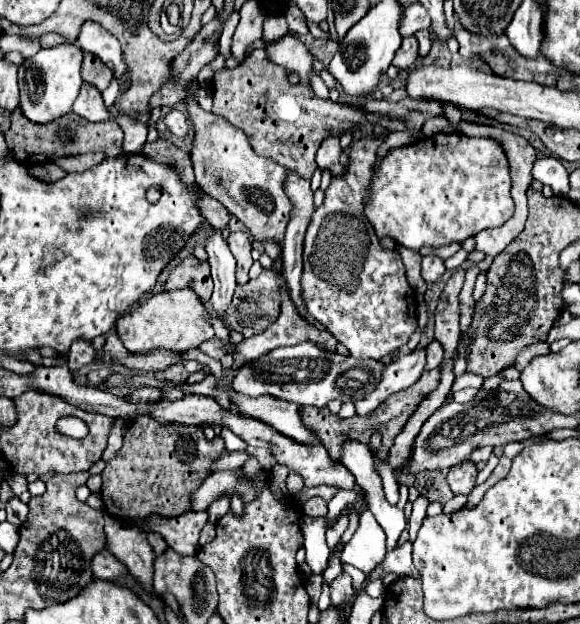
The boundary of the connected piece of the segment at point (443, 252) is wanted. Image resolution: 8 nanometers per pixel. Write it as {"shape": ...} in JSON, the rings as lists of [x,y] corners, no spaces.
{"shape":[[[454,243],[448,246],[439,247],[439,248],[422,247],[419,253],[422,256],[427,256],[427,255],[437,256],[440,259],[445,261],[446,259],[454,255],[456,252],[458,252],[460,248],[461,248],[461,245],[459,243]]]}

